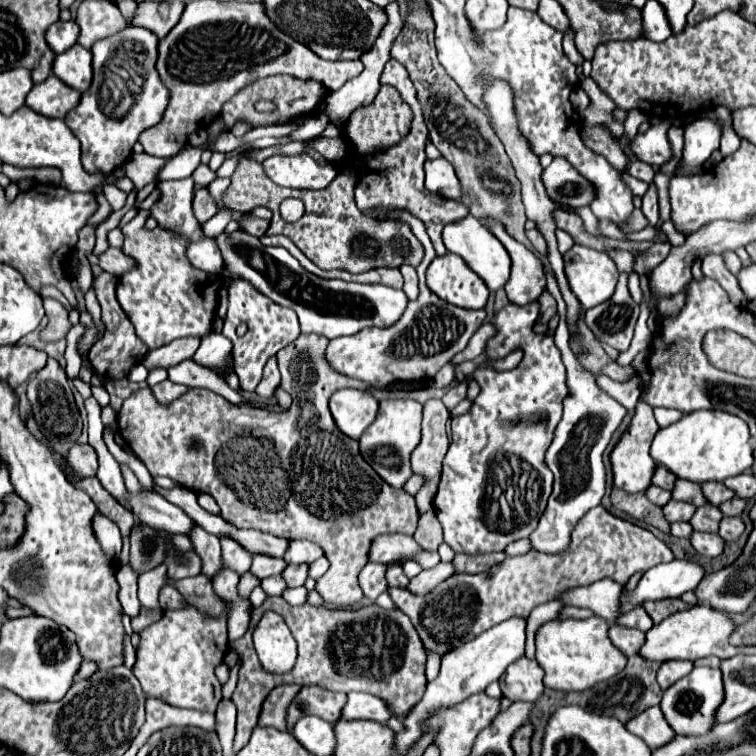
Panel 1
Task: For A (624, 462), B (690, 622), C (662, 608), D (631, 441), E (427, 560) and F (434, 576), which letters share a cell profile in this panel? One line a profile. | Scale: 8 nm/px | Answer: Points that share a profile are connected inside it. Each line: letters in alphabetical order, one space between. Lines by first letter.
A D
B
C
E
F

